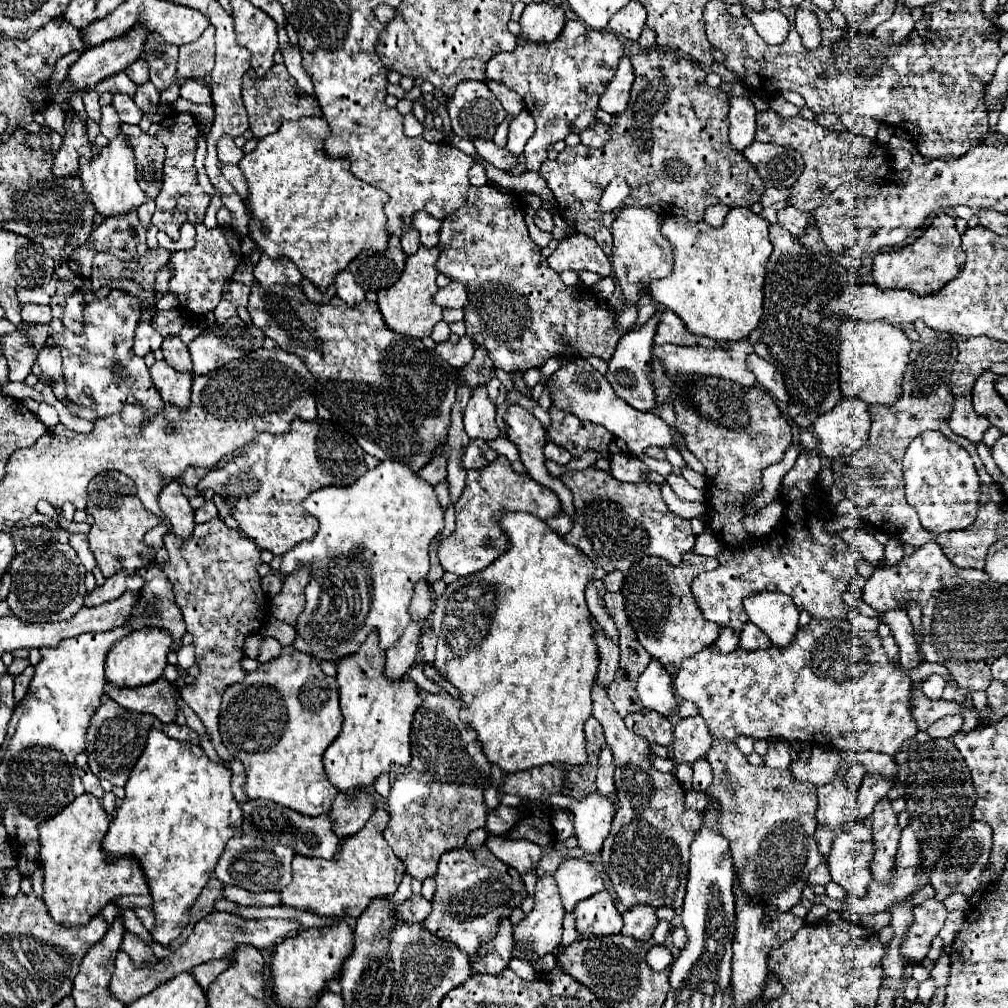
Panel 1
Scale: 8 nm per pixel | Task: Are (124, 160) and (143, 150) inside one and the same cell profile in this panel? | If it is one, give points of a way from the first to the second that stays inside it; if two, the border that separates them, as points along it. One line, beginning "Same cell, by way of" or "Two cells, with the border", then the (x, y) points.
Two cells, with the border (120, 131), (125, 135), (128, 145), (132, 147), (136, 160), (138, 185), (149, 198)

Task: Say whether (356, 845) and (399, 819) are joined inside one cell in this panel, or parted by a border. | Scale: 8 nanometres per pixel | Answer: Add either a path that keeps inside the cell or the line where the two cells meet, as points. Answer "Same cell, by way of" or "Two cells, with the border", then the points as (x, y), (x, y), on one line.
Two cells, with the border (384, 806), (385, 810), (390, 814), (390, 822), (386, 829), (384, 829), (383, 836), (392, 846), (394, 853), (404, 862), (405, 872)

